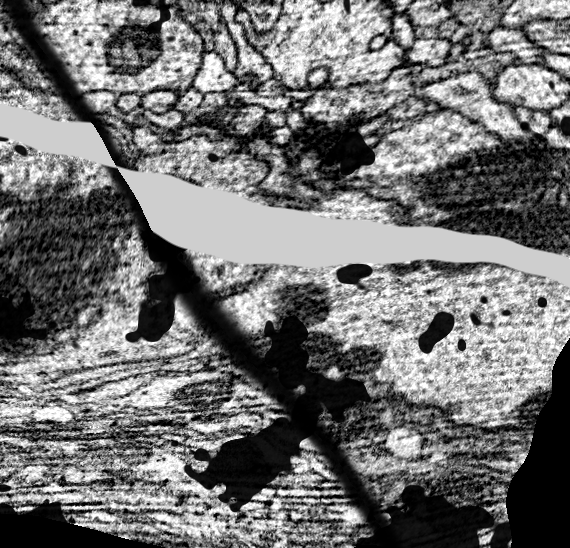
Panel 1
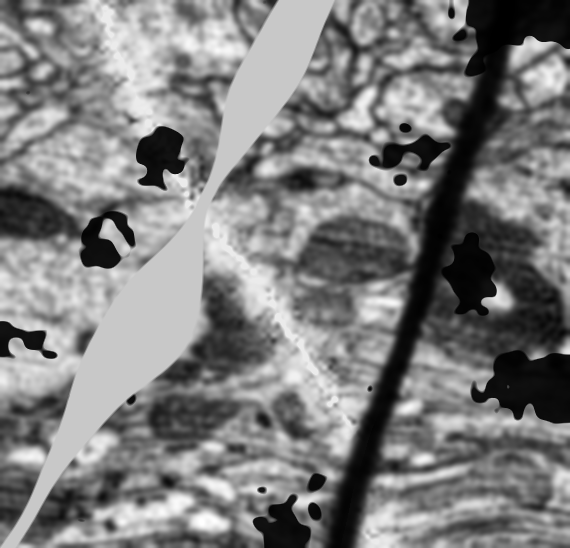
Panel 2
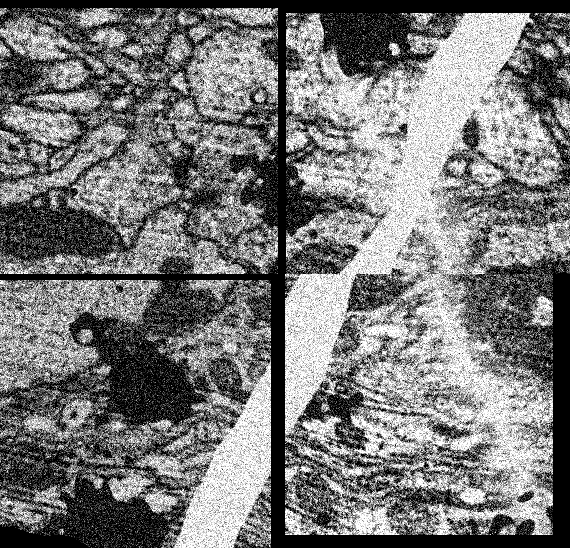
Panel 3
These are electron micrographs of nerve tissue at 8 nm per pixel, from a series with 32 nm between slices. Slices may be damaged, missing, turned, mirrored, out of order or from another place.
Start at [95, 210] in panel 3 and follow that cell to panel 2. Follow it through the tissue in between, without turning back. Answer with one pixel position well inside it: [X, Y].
[83, 164]

